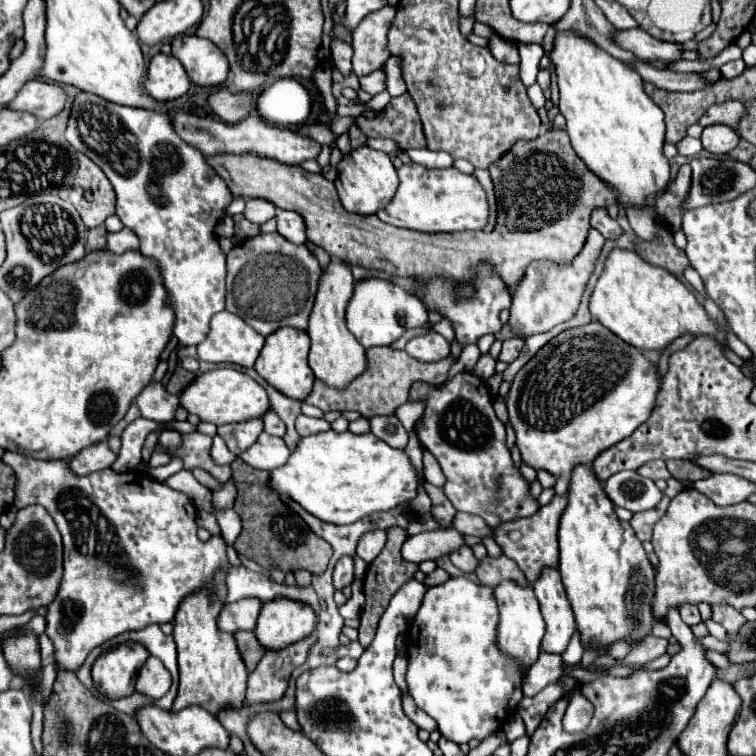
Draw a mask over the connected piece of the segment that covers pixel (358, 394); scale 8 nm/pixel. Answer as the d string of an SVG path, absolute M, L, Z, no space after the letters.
M370 348L366 352L368 356L368 368L376 370L374 374L362 374L358 376L346 390L334 390L334 388L326 388L326 384L322 384L320 380L314 382L314 390L310 392L310 396L304 400L312 406L318 406L322 412L328 410L354 410L358 412L362 418L372 418L376 414L394 414L398 406L406 404L410 400L410 388L414 382L426 382L426 384L434 384L440 386L446 382L448 378L448 370L454 364L454 360L448 356L440 362L418 362L412 356L408 356L404 350L392 350L392 348Z

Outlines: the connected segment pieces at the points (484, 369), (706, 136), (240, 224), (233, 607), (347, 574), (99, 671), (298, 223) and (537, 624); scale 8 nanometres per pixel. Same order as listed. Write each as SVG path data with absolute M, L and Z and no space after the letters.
M482 354L472 372L474 372L478 378L488 380L488 378L494 374L494 364L496 364L496 360L494 360L490 354Z
M706 126L702 132L704 150L712 154L728 154L732 148L738 146L740 136L730 126Z
M242 219L235 223L234 231L235 235L239 239L248 239L259 233L260 226L257 224L252 224L250 221L246 219Z
M244 598L234 604L226 604L218 616L218 628L224 632L238 632L238 630L254 630L262 602L254 598Z
M342 556L336 564L334 586L336 586L336 590L342 590L344 586L352 584L352 580L354 580L354 560L352 560L352 556Z
M120 644L104 652L92 666L92 678L100 694L106 698L124 698L134 692L136 676L142 664L148 660L142 644Z
M276 212L276 232L280 236L284 236L286 240L292 240L294 244L304 244L306 242L306 232L304 232L304 224L302 224L302 216L298 216L296 212Z
M506 580L494 588L494 596L500 610L500 624L498 624L498 646L504 654L514 656L524 668L534 664L540 654L540 642L544 636L544 620L538 608L538 600L530 584L518 586L518 582Z

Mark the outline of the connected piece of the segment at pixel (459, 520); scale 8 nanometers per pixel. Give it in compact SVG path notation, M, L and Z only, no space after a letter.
M456 512L454 520L452 520L452 528L456 528L462 534L472 534L472 536L478 536L478 538L492 536L490 526L480 516L474 516L474 514Z

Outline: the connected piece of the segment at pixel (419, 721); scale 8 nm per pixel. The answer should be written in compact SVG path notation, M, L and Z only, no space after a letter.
M402 692L402 708L404 708L404 714L406 714L418 728L424 728L424 730L428 730L428 732L432 732L432 730L438 728L436 722L434 722L426 712L422 712L422 710L414 704L414 700L410 698L410 694L406 694L406 692Z

